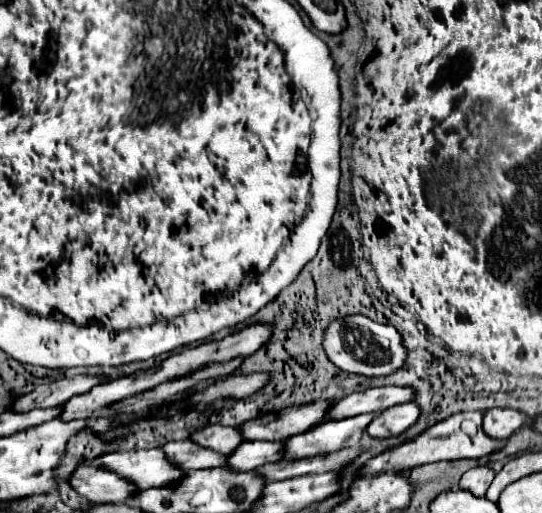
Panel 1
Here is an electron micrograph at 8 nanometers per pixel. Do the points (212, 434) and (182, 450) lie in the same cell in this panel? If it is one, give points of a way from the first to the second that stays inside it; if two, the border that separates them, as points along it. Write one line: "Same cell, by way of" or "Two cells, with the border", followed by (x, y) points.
Two cells, with the border (189, 439), (202, 446), (202, 448), (212, 449), (214, 452), (219, 452), (227, 457)

